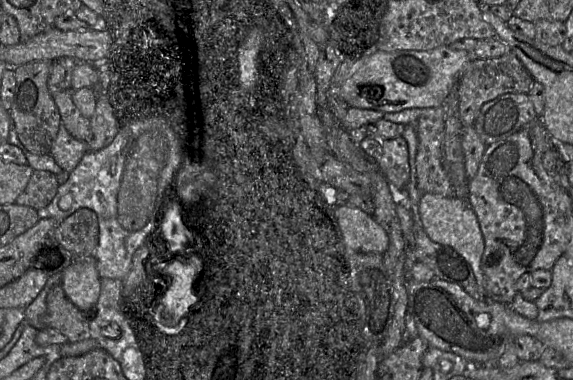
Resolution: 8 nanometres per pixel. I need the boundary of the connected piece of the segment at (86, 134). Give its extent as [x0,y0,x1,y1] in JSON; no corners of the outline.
[52,88,91,143]

